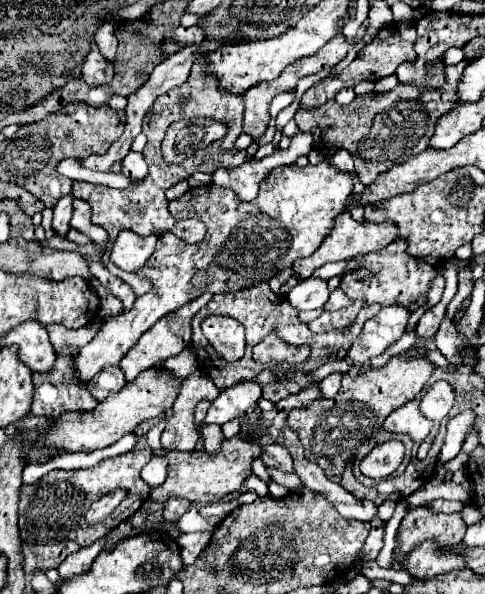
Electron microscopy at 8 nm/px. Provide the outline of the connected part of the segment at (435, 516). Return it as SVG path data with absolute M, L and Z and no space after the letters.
M427 506L411 508L399 528L399 536L401 536L399 558L405 560L407 552L415 544L429 538L435 538L443 546L455 546L463 540L465 532L467 532L467 524L463 522L459 512L441 514L441 512L433 512Z

